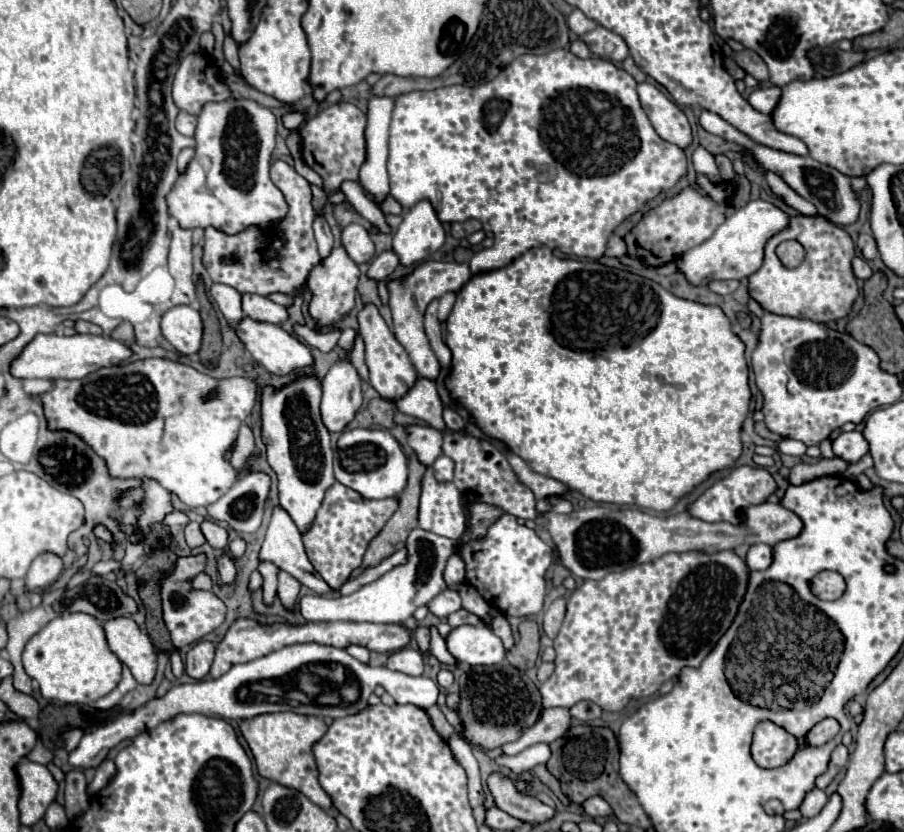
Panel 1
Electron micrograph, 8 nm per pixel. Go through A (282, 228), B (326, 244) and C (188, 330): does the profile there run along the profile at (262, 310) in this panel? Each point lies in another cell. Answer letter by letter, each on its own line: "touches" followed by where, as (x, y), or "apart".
A: touches (255, 293)
B: apart
C: apart

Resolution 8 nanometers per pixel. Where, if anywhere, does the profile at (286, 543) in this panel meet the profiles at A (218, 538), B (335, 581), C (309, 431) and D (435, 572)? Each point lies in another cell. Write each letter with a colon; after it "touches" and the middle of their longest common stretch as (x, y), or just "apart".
A: apart
B: touches (314, 566)
C: touches (291, 519)
D: touches (320, 594)

